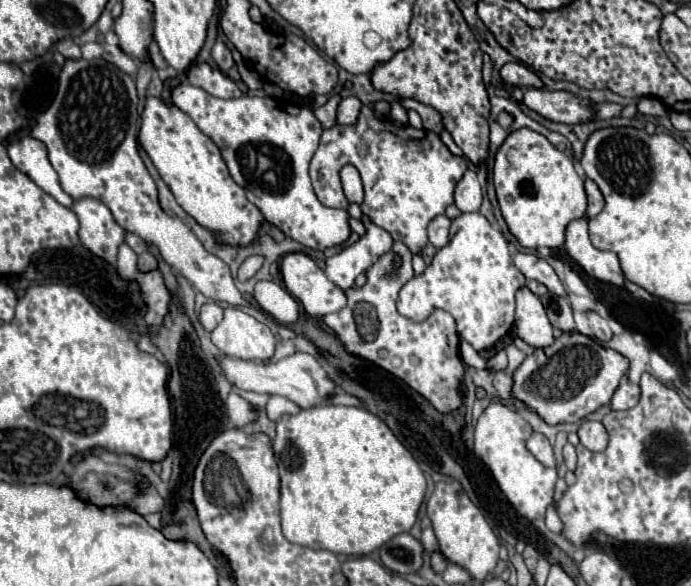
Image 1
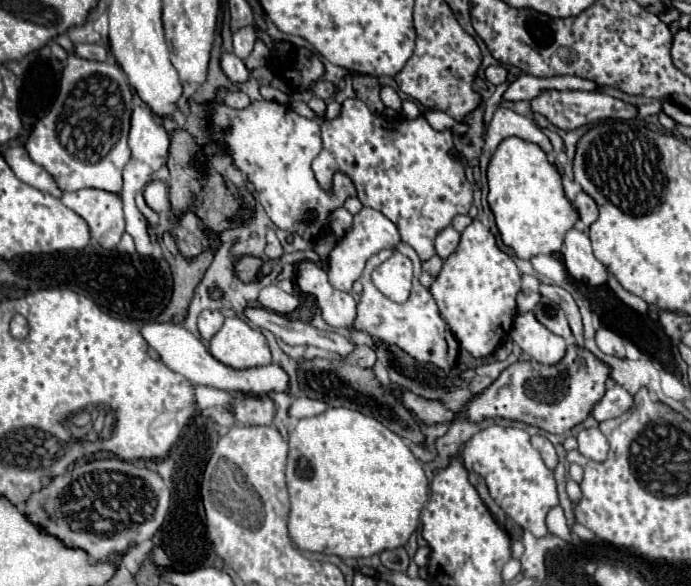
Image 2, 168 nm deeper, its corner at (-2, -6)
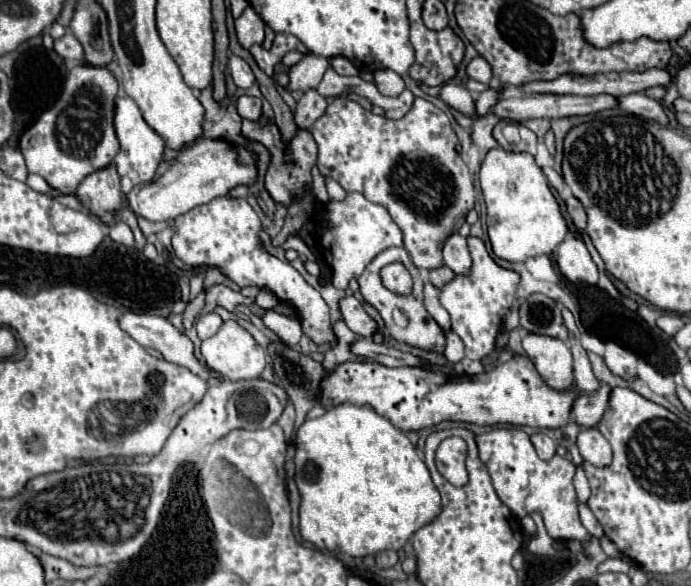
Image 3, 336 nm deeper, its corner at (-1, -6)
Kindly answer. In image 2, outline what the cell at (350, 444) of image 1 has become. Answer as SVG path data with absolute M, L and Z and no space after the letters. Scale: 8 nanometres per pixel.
M330 407L322 415L296 421L296 425L288 433L288 445L290 445L290 453L288 453L288 461L286 461L286 485L288 485L288 493L290 493L288 535L290 535L290 539L300 549L304 549L304 551L316 551L316 553L328 553L328 555L338 555L342 559L348 559L348 557L358 559L358 557L372 557L372 555L382 553L386 549L404 547L408 543L410 535L418 527L420 511L422 511L422 507L428 501L428 479L424 475L422 463L412 455L412 451L408 449L408 445L398 435L394 435L390 429L386 429L374 417L362 415L360 411L350 411L346 407Z

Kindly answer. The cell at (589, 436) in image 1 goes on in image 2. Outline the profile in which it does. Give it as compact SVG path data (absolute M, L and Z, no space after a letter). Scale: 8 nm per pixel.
M590 427L590 429L582 429L578 433L578 451L592 459L592 461L604 461L608 455L608 441L606 437L600 433L598 427Z

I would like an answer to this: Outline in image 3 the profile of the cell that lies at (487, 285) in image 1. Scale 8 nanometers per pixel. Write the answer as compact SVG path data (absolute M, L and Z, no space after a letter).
M469 237L469 251L473 257L473 267L469 275L457 275L441 289L441 305L451 315L451 329L463 339L465 355L469 359L483 359L495 347L495 337L501 329L503 315L517 305L517 283L519 275L499 267L487 253L485 245L477 237Z

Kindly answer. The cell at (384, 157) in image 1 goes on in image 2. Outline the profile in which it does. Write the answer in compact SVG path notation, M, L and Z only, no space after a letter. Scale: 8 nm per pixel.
M346 99L342 113L334 121L322 121L324 147L312 163L316 181L324 191L332 189L332 175L342 171L356 183L358 199L364 207L382 211L400 231L422 261L434 251L434 237L452 223L454 215L466 215L472 205L472 189L464 165L448 155L454 149L452 131L434 131L426 119L404 119L398 129L388 129L380 117L370 113L364 101Z

